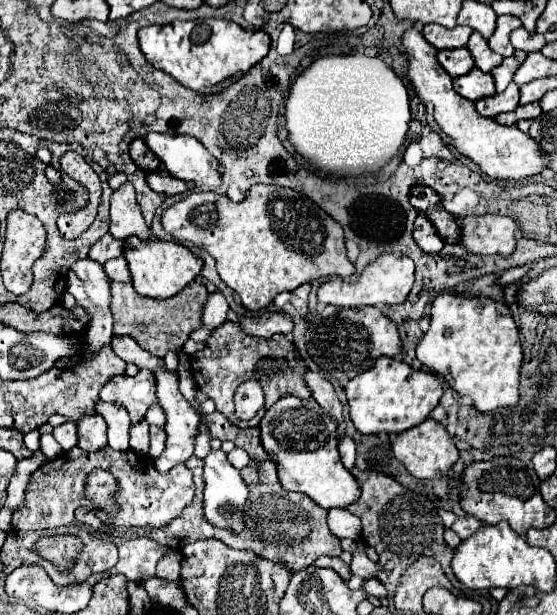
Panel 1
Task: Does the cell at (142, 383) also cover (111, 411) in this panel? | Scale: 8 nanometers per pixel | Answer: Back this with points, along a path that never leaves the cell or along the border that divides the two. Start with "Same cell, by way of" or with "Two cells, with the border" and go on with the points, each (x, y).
Two cells, with the border (99, 398), (105, 402), (120, 402), (122, 405), (124, 405), (124, 407), (126, 407), (126, 409), (128, 410), (132, 424)

